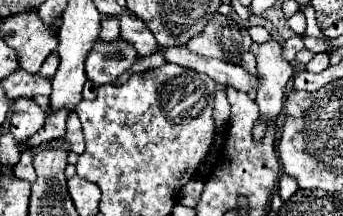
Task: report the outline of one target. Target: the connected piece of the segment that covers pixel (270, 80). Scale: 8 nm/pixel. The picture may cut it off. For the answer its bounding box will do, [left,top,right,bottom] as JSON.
[252,41,294,139]

